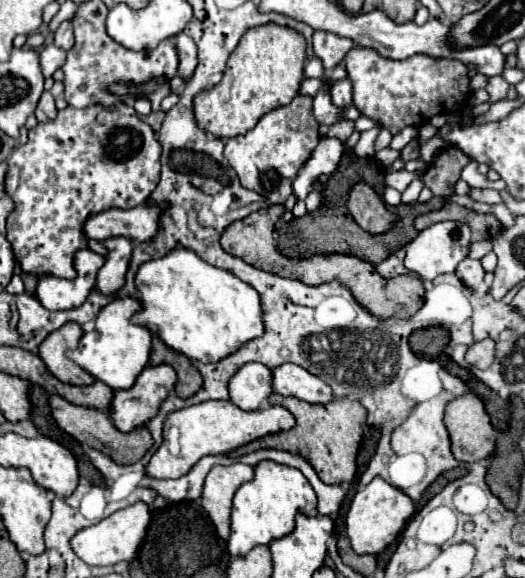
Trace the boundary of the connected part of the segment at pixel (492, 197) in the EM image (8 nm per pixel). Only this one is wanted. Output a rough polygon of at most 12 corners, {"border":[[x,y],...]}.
{"border":[[471,190],[473,200],[501,204],[497,190]]}

